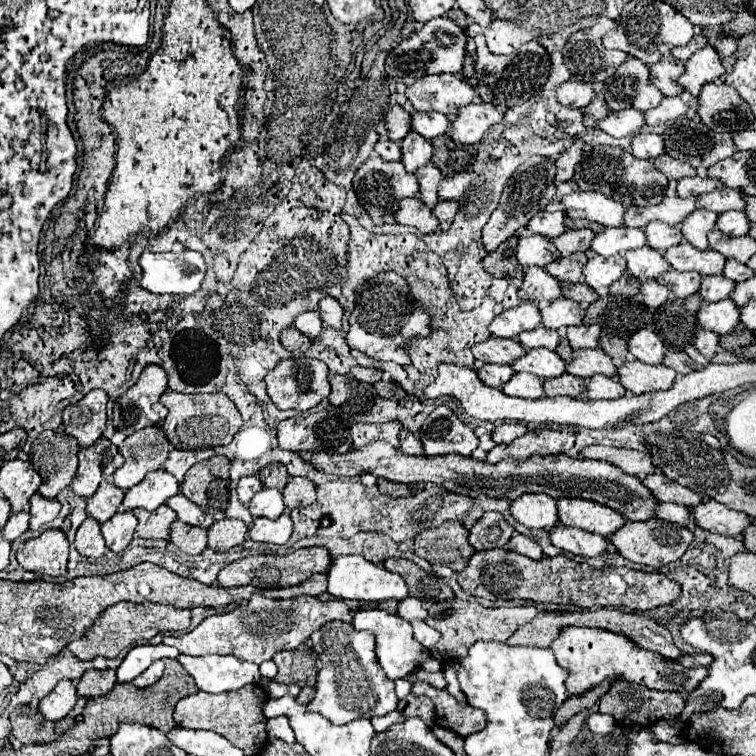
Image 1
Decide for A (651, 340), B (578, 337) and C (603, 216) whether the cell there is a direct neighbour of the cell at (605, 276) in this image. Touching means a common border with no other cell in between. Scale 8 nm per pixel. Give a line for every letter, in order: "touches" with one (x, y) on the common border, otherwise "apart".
A: apart
B: apart
C: apart

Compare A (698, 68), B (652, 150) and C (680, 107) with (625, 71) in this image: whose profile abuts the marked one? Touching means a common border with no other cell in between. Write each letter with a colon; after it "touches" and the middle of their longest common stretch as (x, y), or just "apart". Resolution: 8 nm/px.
A: apart
B: apart
C: touches (654, 106)

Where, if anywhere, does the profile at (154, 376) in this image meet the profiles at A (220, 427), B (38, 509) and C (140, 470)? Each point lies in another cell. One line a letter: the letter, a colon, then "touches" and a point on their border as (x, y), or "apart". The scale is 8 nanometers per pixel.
A: touches (163, 405)
B: apart
C: touches (143, 428)

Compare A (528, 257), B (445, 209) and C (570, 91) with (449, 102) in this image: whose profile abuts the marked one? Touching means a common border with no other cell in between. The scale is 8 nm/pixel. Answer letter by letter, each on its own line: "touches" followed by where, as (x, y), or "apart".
A: apart
B: apart
C: apart

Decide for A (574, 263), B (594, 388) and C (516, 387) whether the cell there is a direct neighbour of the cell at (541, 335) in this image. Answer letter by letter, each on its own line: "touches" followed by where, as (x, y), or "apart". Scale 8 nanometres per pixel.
A: apart
B: apart
C: apart

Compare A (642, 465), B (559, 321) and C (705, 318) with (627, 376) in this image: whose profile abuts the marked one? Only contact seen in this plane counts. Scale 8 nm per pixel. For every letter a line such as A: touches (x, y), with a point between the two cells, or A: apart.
A: apart
B: apart
C: apart

